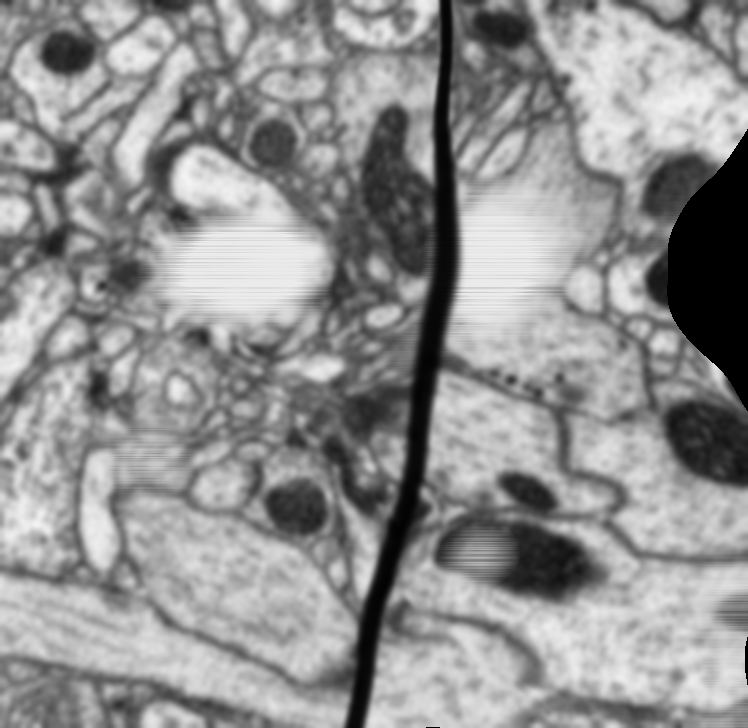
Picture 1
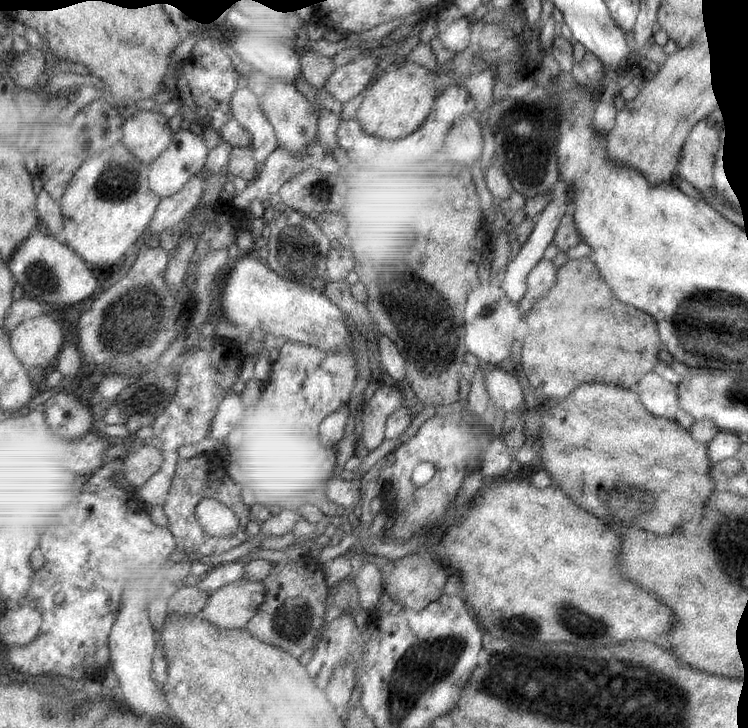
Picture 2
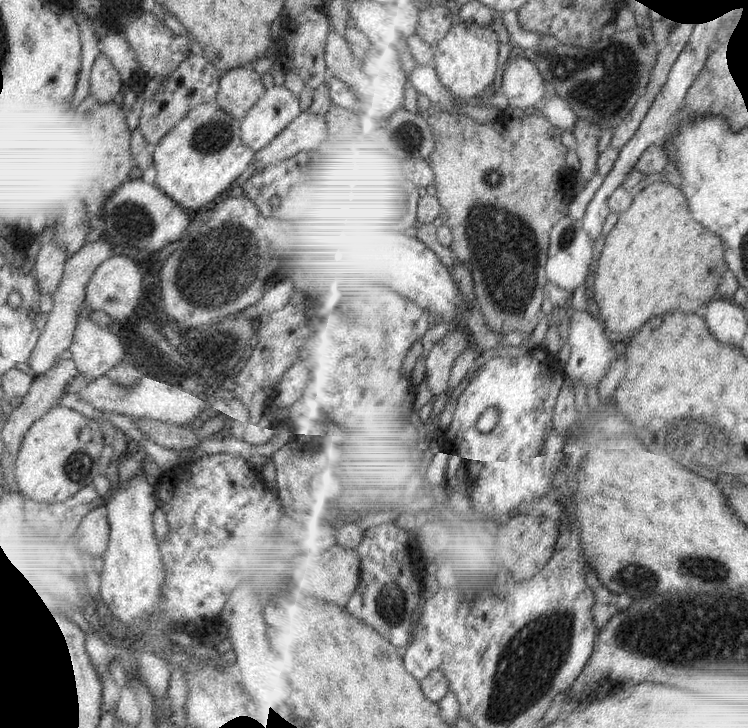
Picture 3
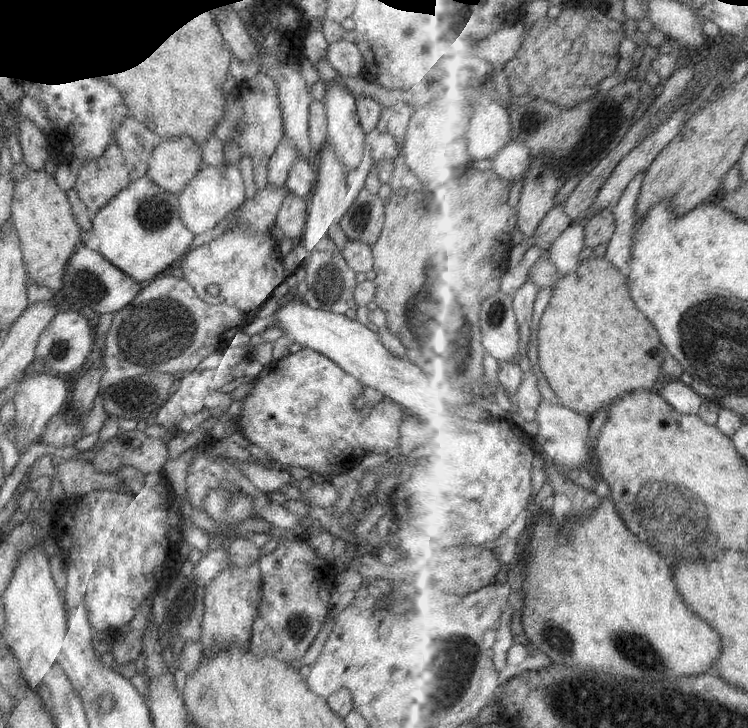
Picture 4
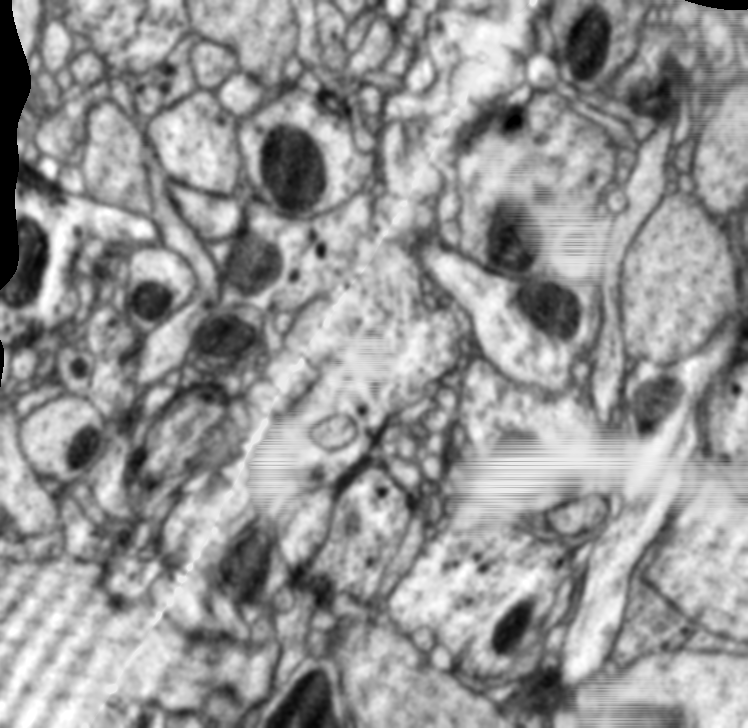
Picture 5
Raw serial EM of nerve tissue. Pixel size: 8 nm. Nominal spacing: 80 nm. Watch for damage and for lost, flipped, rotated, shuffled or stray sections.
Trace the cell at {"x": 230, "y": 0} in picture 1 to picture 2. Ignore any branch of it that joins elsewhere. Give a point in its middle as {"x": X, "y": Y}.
{"x": 246, "y": 110}

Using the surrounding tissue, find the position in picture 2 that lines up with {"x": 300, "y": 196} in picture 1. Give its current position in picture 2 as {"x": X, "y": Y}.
{"x": 328, "y": 298}

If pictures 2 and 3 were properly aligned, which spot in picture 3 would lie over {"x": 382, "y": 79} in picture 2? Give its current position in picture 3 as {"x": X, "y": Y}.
{"x": 457, "y": 27}

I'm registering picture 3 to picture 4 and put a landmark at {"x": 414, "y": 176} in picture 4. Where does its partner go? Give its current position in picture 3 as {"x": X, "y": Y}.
{"x": 451, "y": 103}

